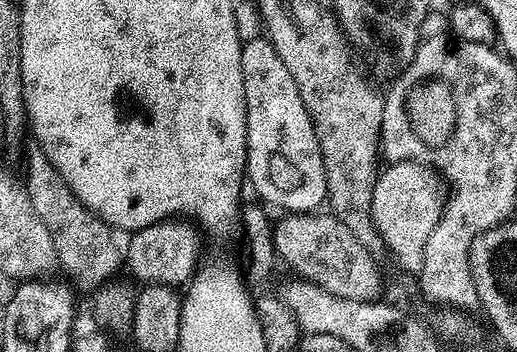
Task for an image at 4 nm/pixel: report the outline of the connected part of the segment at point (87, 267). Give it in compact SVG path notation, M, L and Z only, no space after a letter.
M31 145L27 151L27 179L25 178L27 196L37 217L49 229L49 237L53 237L53 249L58 266L68 280L80 292L94 292L95 288L114 279L121 271L121 247L115 244L116 232L104 219L98 219L91 210L67 188L61 173L45 157L45 153L37 145Z

